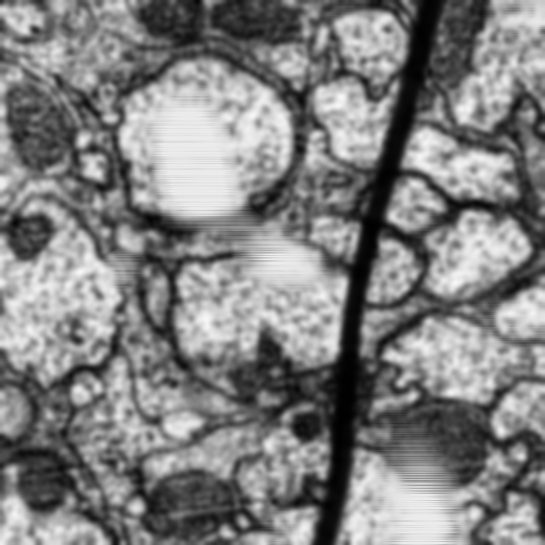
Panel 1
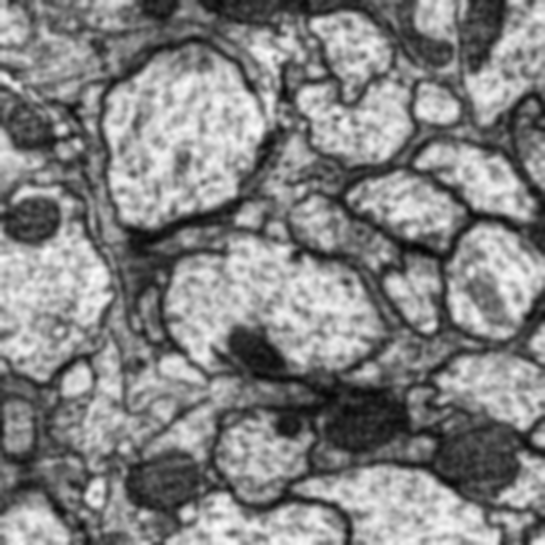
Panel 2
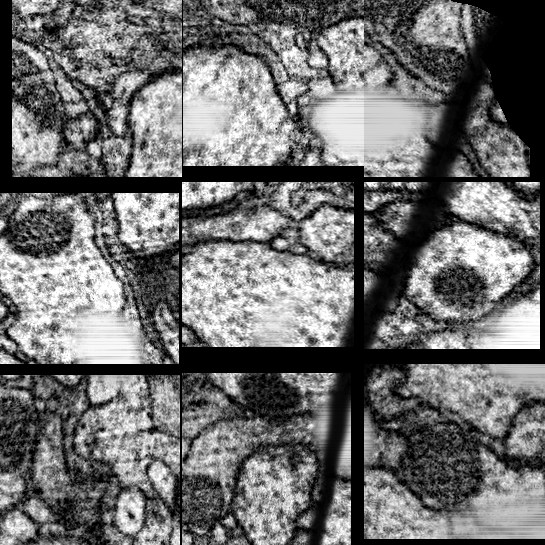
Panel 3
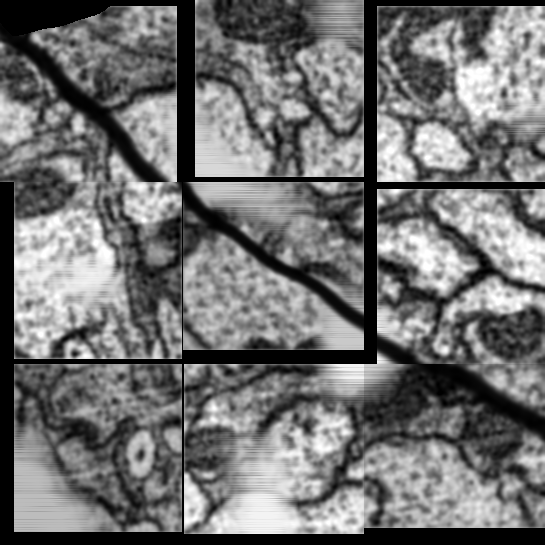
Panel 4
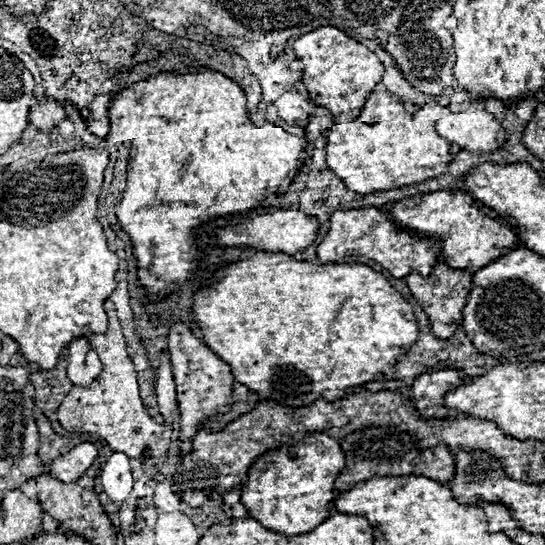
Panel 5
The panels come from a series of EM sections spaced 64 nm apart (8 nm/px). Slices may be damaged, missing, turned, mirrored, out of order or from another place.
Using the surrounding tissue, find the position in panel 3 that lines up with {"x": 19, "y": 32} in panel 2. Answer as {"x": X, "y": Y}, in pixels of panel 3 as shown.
{"x": 43, "y": 0}

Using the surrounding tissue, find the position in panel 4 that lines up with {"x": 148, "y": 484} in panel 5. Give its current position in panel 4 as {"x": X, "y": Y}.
{"x": 173, "y": 455}

